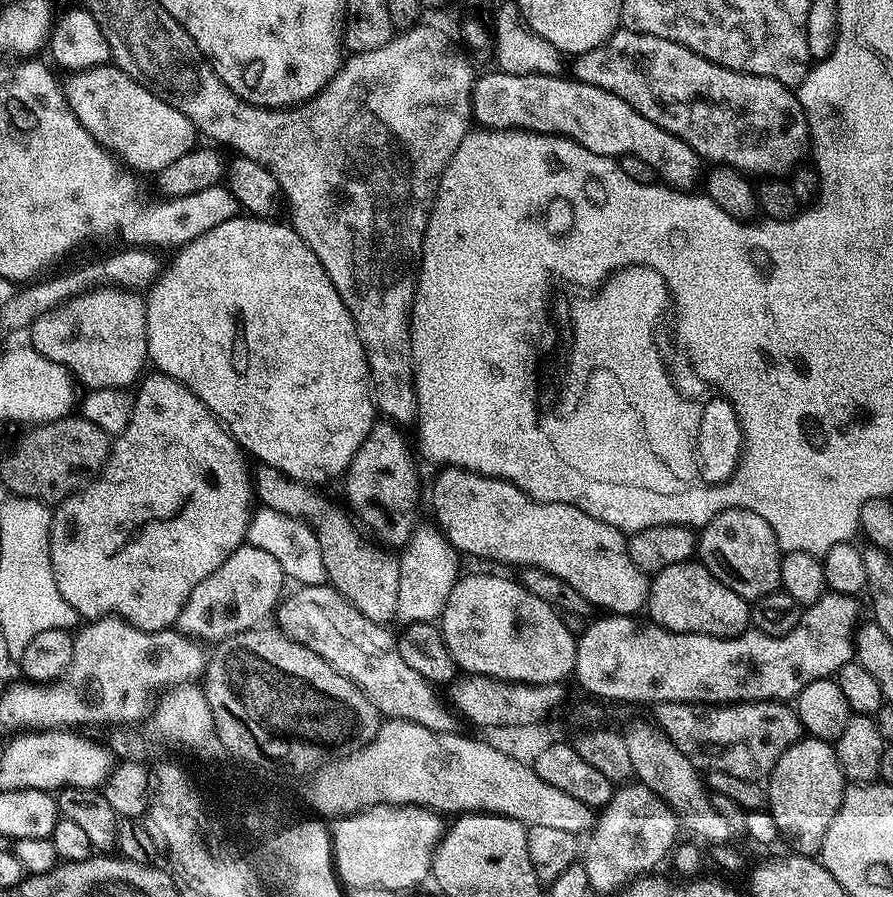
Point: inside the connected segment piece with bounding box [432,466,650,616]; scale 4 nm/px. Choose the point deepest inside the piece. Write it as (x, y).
(483, 516)

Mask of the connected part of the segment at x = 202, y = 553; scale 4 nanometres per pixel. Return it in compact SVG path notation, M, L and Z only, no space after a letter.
M153 371L151 375L145 375L135 389L130 426L126 426L126 430L122 430L119 436L111 441L103 472L92 483L84 485L80 491L73 492L55 505L52 514L51 554L58 590L80 618L119 616L122 620L129 620L136 628L157 632L175 625L176 619L182 614L182 606L186 606L186 598L190 598L190 590L194 590L194 586L198 586L202 578L214 574L214 570L218 570L218 566L222 566L222 562L226 562L226 558L230 558L230 554L234 554L234 550L238 550L241 544L245 543L248 523L252 520L254 511L254 493L249 469L244 466L246 456L237 444L236 437L229 434L215 414L182 381L170 378L164 372Z

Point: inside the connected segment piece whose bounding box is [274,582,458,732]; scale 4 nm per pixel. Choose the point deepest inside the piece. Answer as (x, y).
(317, 616)

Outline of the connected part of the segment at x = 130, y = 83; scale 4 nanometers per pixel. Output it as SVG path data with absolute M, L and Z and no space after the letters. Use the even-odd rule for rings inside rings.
M104 62L98 68L87 68L84 72L69 75L67 78L69 80L68 84L66 80L64 97L68 99L70 110L74 110L78 122L82 122L82 126L86 126L86 130L90 130L92 137L102 147L115 154L137 173L161 172L163 168L170 166L170 162L182 158L182 154L197 147L198 133L196 127L190 122L190 118L186 118L186 114L174 110L174 106L162 102L162 98L158 98L155 92L151 92L146 86L134 82L134 78L126 75L121 68Z

